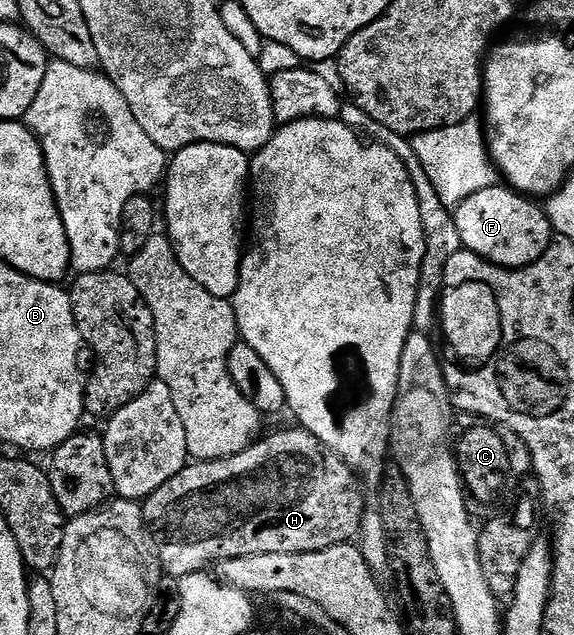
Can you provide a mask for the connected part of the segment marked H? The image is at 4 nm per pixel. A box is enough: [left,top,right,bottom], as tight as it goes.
[141,429,368,577]

